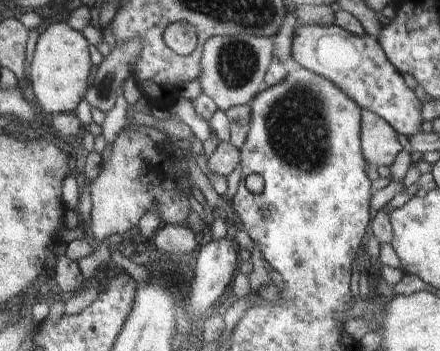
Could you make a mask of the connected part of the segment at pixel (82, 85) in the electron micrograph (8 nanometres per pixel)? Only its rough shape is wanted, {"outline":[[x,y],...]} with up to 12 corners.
{"outline":[[67,22],[38,35],[29,78],[42,110],[75,113],[92,73]]}

